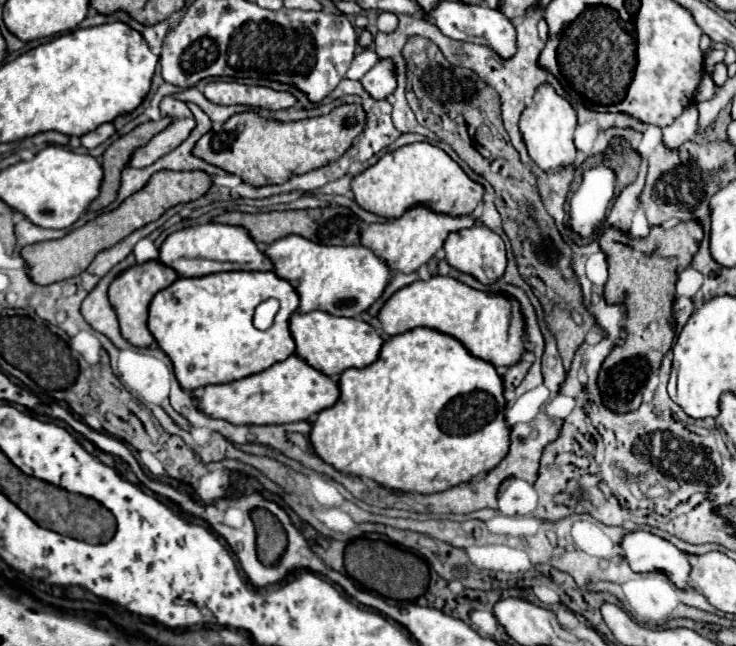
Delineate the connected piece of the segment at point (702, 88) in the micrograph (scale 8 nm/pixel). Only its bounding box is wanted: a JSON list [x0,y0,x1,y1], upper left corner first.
[696,70,720,102]

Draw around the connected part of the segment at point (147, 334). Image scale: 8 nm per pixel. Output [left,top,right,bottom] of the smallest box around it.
[108,260,178,346]

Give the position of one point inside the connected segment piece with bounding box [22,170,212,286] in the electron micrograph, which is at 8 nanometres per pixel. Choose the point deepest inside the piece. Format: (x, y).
(56, 260)

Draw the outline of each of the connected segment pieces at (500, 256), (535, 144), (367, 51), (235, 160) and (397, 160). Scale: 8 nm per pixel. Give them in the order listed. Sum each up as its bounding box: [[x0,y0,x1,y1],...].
[[444,224,508,284],[520,84,576,170],[346,48,378,80],[194,104,366,186],[354,142,484,218]]

